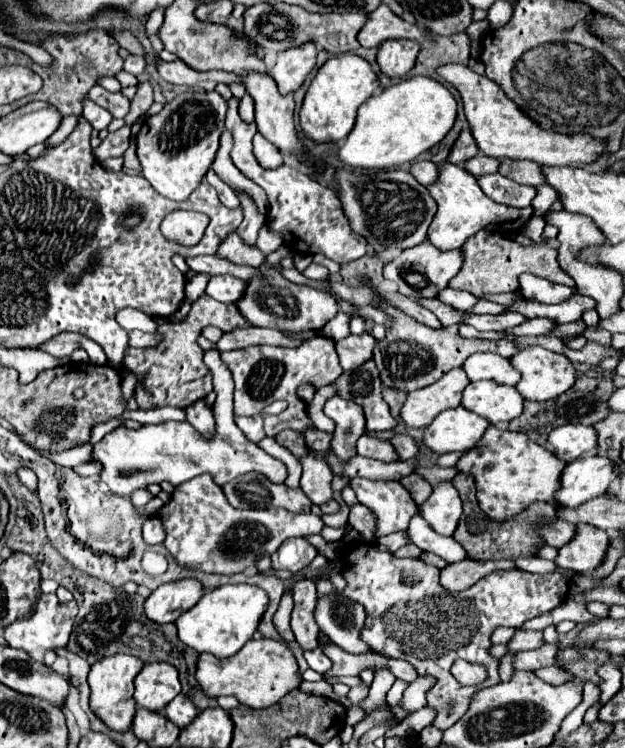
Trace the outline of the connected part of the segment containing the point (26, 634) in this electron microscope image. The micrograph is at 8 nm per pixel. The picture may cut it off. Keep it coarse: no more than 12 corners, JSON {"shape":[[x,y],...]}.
{"shape":[[42,594],[26,620],[4,628],[10,648],[64,648],[76,600]]}

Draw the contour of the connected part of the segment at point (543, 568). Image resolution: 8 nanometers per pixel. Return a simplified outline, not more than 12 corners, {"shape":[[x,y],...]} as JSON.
{"shape":[[520,556],[512,562],[528,572],[550,572],[558,566],[540,556]]}

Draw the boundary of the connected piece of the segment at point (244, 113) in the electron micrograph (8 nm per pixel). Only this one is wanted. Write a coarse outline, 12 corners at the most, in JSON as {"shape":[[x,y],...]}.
{"shape":[[250,94],[240,100],[240,118],[254,122],[254,100]]}

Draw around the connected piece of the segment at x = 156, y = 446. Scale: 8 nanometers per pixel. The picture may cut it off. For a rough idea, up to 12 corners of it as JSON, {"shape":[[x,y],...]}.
{"shape":[[218,350],[215,434],[188,422],[120,426],[90,462],[118,496],[208,472],[282,484],[286,466],[234,422],[232,374]]}

